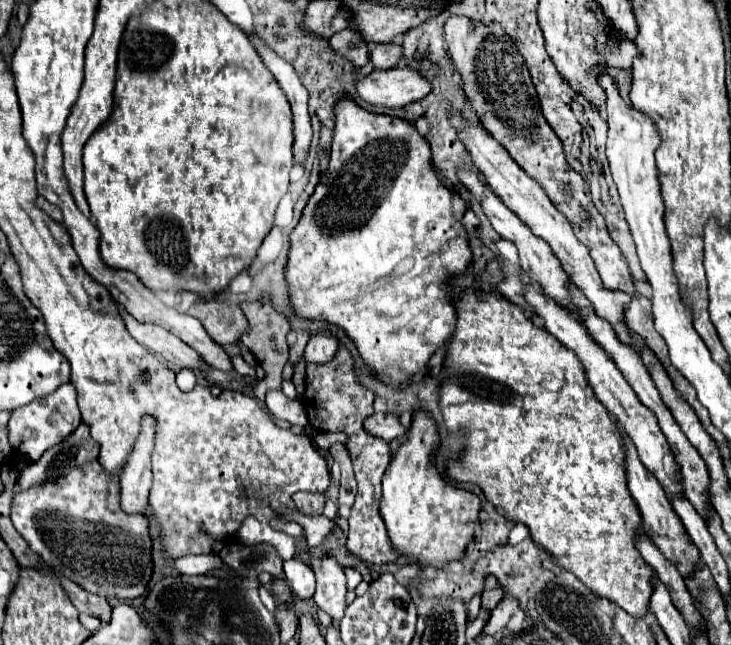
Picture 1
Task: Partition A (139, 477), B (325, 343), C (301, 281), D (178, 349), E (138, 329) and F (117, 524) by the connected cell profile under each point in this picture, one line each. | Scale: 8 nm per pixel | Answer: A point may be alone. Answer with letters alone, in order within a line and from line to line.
A
B
C
D E
F

